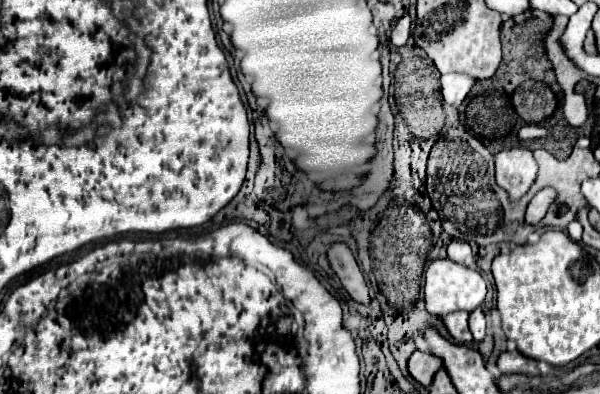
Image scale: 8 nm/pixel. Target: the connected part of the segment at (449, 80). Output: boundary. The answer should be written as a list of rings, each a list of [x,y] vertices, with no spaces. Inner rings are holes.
[[[444,74],[442,76],[442,98],[450,106],[460,106],[476,80],[464,74]]]

